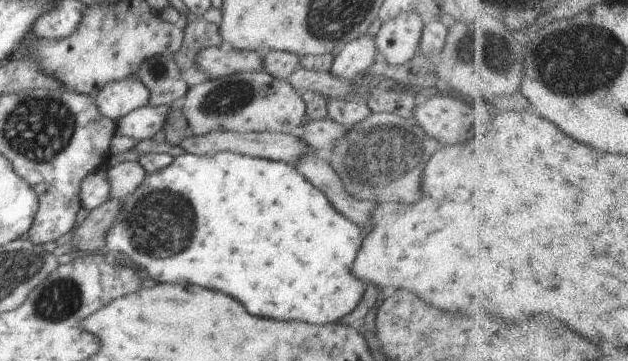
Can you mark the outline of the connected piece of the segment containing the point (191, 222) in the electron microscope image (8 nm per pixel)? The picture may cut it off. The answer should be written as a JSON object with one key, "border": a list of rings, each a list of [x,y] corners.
{"border":[[[221,152],[216,153],[215,155],[193,155],[192,153],[182,154],[182,156],[178,156],[168,164],[168,166],[164,166],[164,168],[160,168],[160,170],[156,170],[156,172],[150,172],[150,174],[146,173],[144,176],[144,180],[142,180],[142,184],[132,192],[132,194],[128,194],[128,196],[124,196],[124,200],[122,200],[122,213],[124,214],[124,220],[130,224],[132,230],[136,230],[134,239],[132,240],[132,244],[130,246],[134,246],[130,252],[132,252],[132,258],[134,260],[138,260],[136,264],[141,268],[150,268],[150,276],[154,278],[154,270],[156,270],[156,280],[160,283],[178,283],[178,284],[186,284],[186,282],[190,282],[192,286],[198,285],[202,286],[202,288],[212,288],[214,291],[222,292],[222,294],[231,296],[233,299],[236,298],[240,304],[244,304],[246,310],[250,312],[252,315],[256,315],[257,317],[266,317],[271,319],[276,319],[279,321],[302,321],[311,325],[320,325],[326,326],[329,324],[340,323],[340,320],[346,315],[350,314],[356,308],[356,304],[360,302],[360,298],[362,298],[362,294],[364,294],[364,286],[362,286],[362,282],[360,280],[356,280],[352,274],[350,274],[350,266],[352,266],[352,262],[356,260],[356,255],[358,254],[358,248],[362,246],[362,242],[364,242],[364,236],[366,236],[366,228],[358,226],[357,224],[352,224],[351,220],[344,218],[340,212],[330,204],[330,201],[327,199],[327,196],[314,184],[310,184],[306,178],[304,178],[304,174],[300,174],[298,170],[292,165],[286,164],[282,161],[276,161],[272,159],[265,159],[260,157],[253,157],[250,155],[244,154],[236,154],[232,152]]]}

